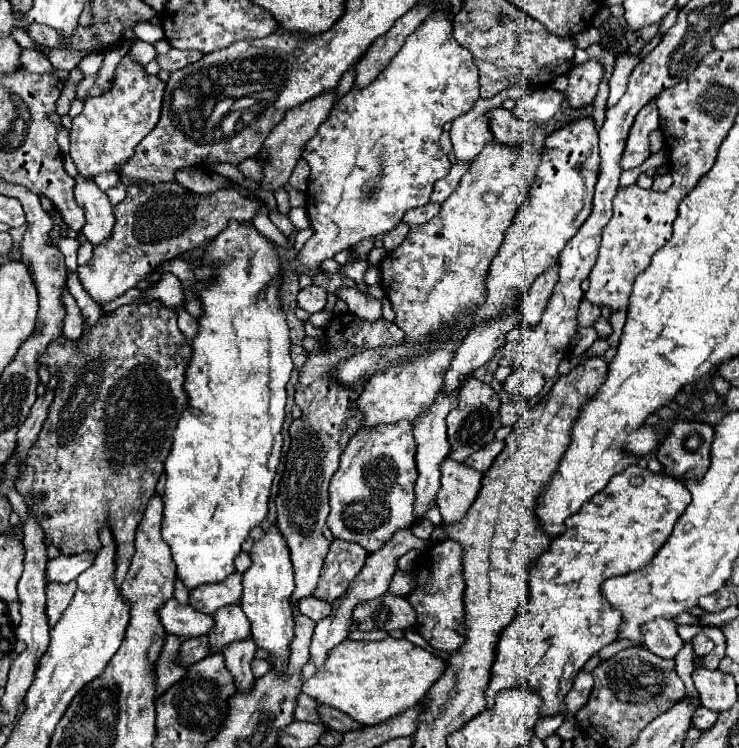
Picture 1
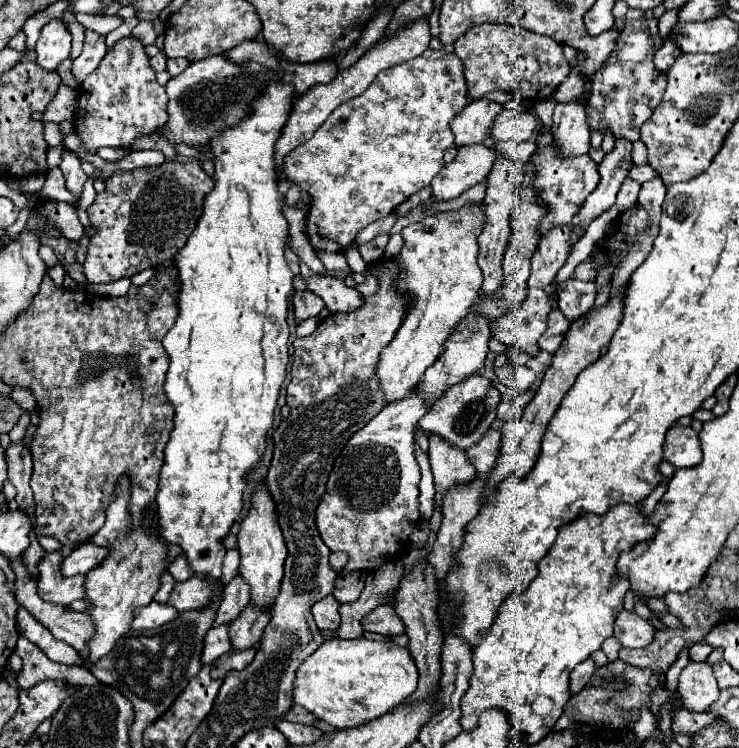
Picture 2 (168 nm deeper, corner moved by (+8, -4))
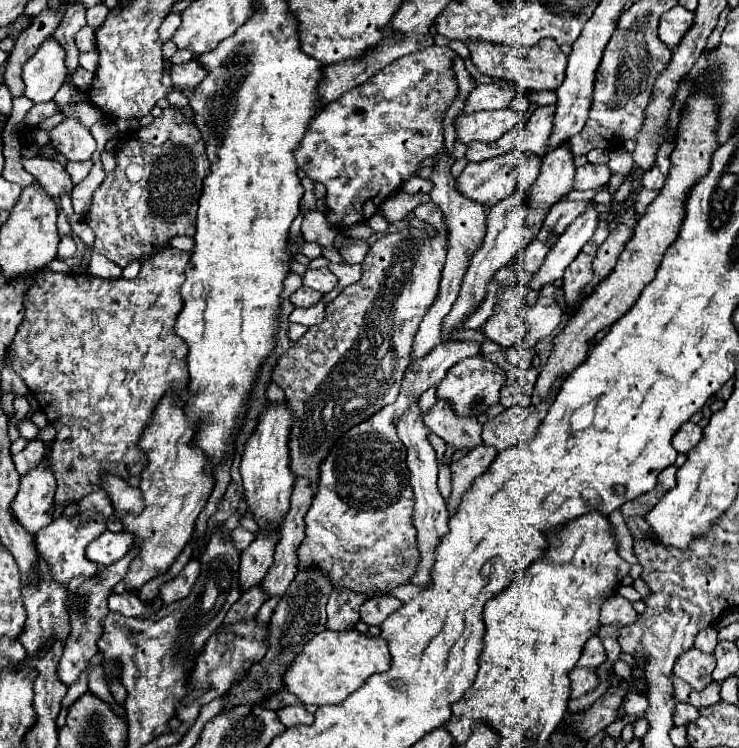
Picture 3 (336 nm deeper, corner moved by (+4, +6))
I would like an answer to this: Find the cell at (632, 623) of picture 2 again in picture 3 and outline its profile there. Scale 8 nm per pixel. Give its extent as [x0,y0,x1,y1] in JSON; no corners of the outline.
[599,593,637,629]

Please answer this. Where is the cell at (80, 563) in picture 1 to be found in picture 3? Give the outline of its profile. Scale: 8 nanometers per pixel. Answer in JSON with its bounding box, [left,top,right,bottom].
[87,531,135,567]

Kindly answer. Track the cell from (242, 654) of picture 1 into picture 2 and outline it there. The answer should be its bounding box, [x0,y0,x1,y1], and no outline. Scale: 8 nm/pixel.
[229,605,269,651]

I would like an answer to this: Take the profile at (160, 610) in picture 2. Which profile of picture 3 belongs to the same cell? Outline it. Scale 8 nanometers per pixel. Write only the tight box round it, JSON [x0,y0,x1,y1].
[109,591,151,617]

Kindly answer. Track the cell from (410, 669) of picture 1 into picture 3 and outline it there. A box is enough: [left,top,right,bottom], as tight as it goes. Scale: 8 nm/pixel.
[283,629,391,705]

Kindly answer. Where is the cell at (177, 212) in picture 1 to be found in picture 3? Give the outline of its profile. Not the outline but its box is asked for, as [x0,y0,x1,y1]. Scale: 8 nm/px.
[85,105,209,269]

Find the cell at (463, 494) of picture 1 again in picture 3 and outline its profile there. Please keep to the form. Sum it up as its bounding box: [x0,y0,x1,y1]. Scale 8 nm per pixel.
[423,401,481,449]

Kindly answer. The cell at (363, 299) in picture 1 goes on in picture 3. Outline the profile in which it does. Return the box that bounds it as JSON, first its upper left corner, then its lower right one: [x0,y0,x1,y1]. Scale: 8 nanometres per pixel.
[303,267,337,293]

